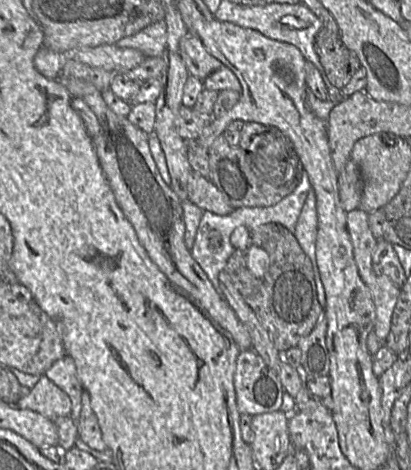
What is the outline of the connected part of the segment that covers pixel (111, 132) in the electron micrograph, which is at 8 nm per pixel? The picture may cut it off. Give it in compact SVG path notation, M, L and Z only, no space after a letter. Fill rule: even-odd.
M77 78L58 79L72 97L85 101L97 116L101 129L92 138L100 166L117 204L134 227L141 245L151 260L166 275L171 284L193 300L212 322L226 330L240 352L250 349L251 337L235 312L220 296L211 280L192 257L185 244L186 225L181 199L162 179L149 148L149 134L132 124L127 117L117 115L106 103L95 85Z

